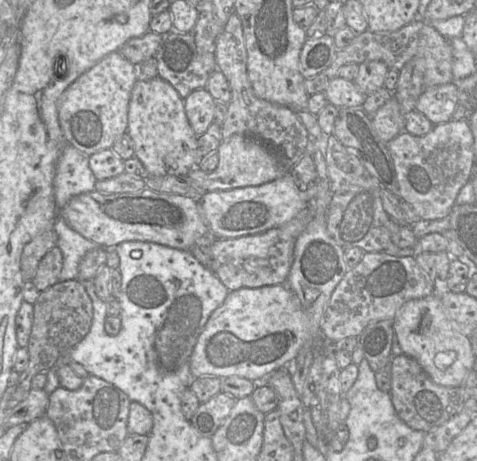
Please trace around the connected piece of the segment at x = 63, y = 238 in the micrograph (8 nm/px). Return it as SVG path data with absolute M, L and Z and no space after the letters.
M59 216L56 219L54 231L58 236L57 246L60 248L63 256L63 267L59 276L59 282L77 279L82 258L87 252L101 246L73 230Z

